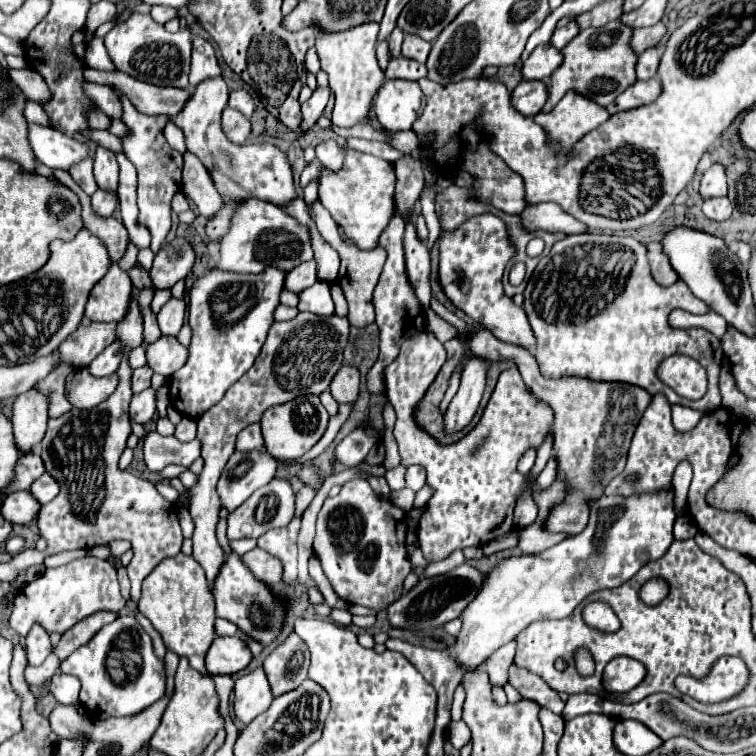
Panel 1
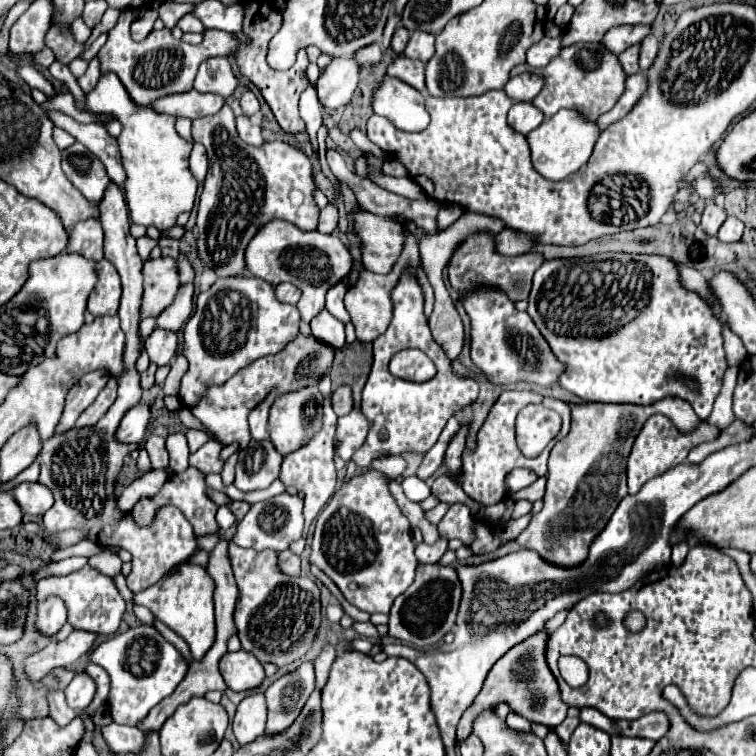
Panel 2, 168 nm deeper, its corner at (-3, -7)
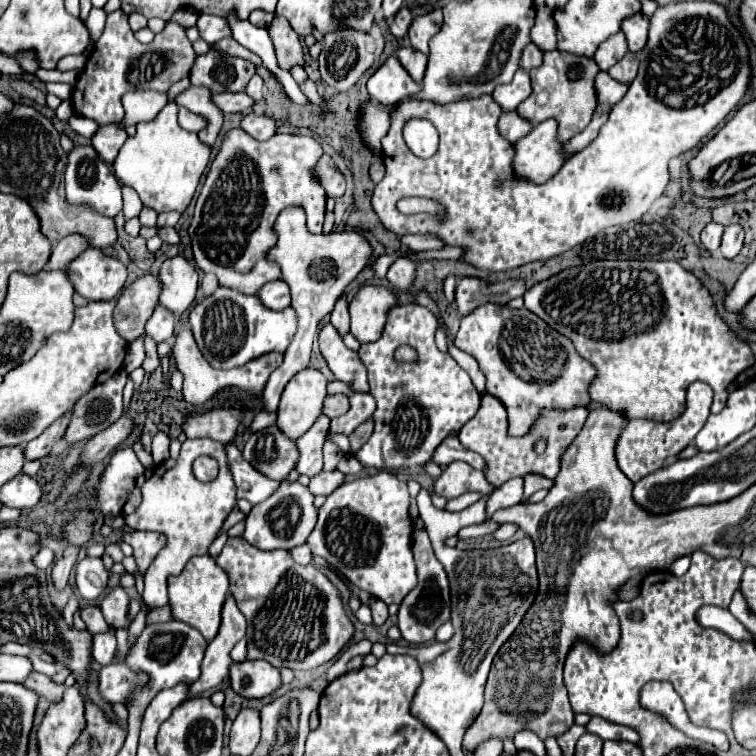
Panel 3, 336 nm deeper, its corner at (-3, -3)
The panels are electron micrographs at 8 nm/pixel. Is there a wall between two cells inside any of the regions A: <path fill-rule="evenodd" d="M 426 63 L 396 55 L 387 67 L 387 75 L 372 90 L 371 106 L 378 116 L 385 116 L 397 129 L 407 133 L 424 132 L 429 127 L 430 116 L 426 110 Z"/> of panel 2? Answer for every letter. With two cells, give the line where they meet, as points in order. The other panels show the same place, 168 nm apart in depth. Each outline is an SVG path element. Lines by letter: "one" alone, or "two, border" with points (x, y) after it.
A: two, border (387, 75), (394, 76), (425, 94)

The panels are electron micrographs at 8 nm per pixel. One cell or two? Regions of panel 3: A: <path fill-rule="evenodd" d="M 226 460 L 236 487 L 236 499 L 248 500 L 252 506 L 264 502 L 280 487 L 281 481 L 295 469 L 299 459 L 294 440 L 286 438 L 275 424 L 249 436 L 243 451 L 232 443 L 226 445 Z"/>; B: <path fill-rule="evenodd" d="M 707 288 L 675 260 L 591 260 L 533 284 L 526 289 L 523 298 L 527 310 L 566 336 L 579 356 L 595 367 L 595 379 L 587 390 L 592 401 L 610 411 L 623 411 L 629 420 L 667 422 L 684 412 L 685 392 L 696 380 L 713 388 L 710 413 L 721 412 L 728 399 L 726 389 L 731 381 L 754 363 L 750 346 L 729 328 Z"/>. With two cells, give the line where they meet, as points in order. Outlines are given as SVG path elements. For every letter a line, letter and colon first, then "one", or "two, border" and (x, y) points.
A: two, border (242, 452), (242, 457), (247, 462), (264, 475), (280, 482)
B: one

